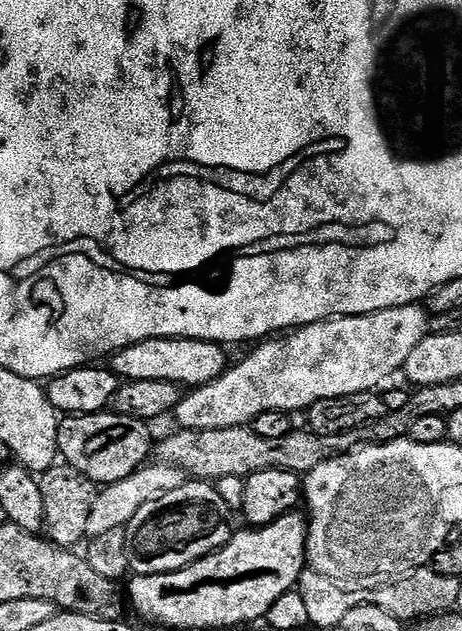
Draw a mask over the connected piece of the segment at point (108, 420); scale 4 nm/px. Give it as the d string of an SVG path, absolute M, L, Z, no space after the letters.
M113 410L87 416L66 416L58 426L58 454L93 484L105 486L120 482L120 478L128 478L128 474L137 472L151 459L150 428L145 420L122 416Z

